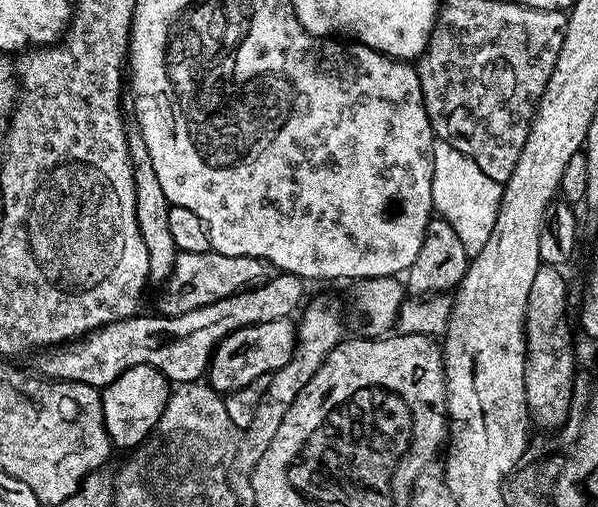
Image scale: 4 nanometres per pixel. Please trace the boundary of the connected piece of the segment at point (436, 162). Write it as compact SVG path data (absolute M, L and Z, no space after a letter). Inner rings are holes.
M439 140L433 141L432 204L435 213L444 218L450 228L454 228L458 240L462 240L462 248L466 248L469 256L482 252L486 240L490 240L503 191L501 183L490 180L490 176L486 176L486 172L482 172L474 160L458 152L458 148Z

